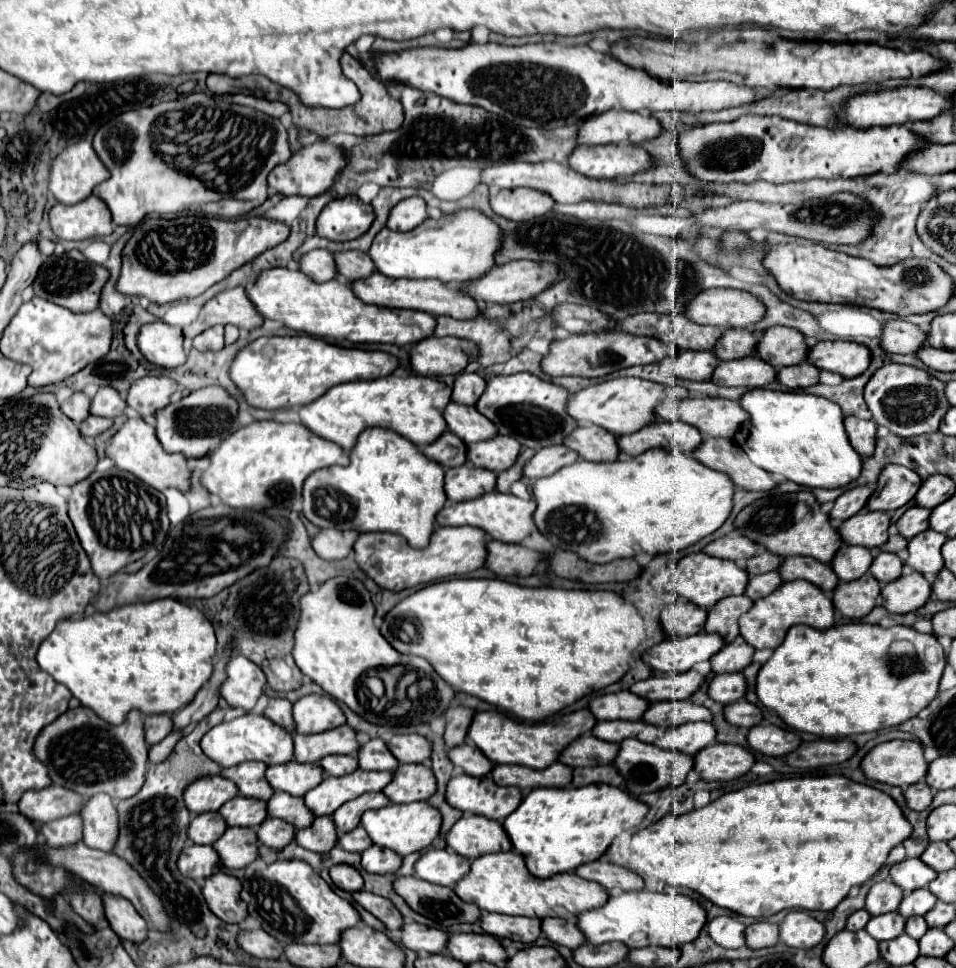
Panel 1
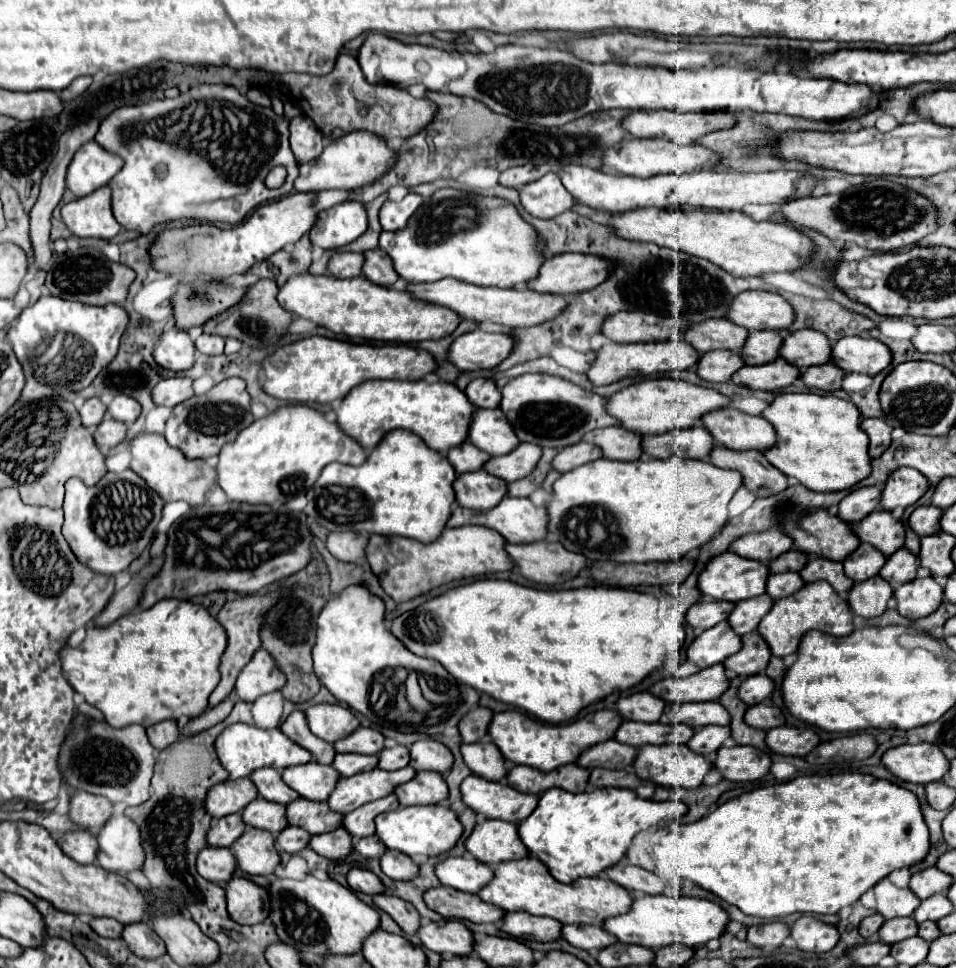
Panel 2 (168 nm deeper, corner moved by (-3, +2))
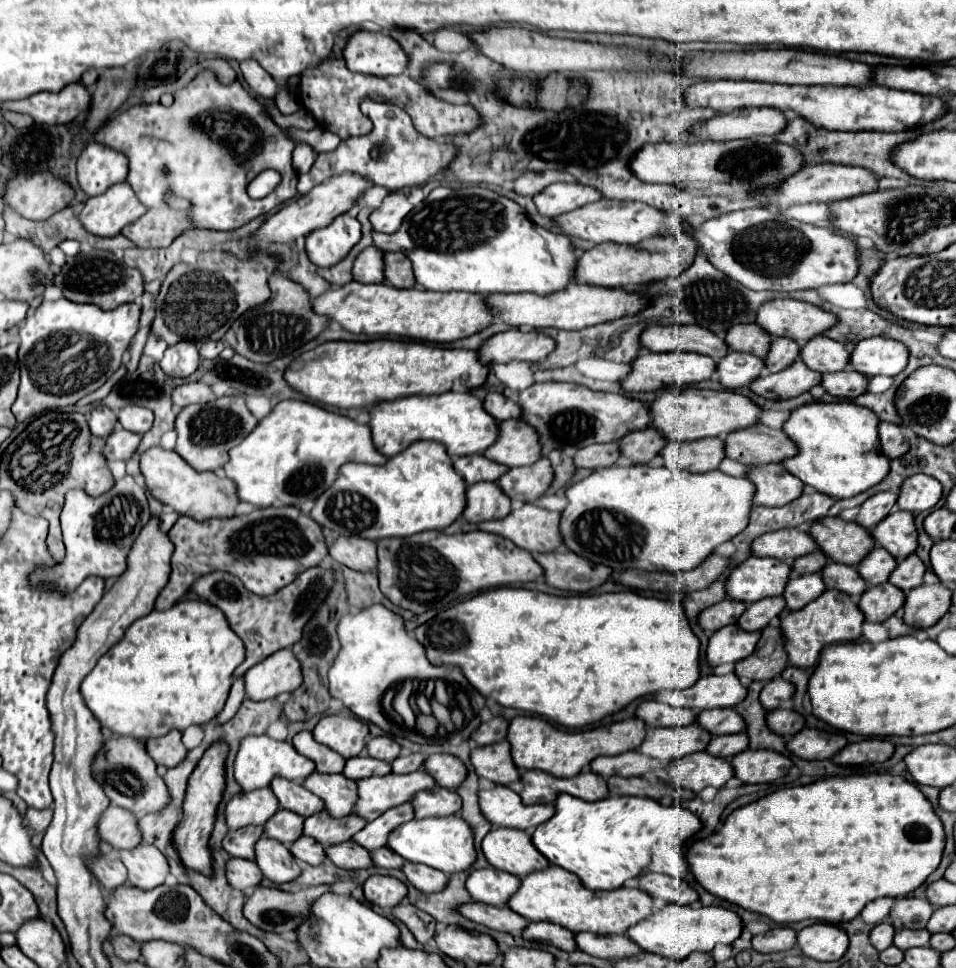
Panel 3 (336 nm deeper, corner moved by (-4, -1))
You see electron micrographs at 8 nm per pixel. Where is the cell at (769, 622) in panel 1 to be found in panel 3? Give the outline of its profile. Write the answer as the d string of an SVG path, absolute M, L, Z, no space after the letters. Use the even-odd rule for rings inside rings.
M828 589L818 599L808 603L800 611L782 611L780 627L786 637L786 651L790 655L790 665L794 667L812 667L820 655L820 651L830 643L844 643L844 641L856 641L862 635L862 623L864 613L854 603L850 595L844 595L842 591Z

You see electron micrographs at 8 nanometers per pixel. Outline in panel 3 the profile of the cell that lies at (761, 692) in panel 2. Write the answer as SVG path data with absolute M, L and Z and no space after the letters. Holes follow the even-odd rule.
M776 677L768 681L760 693L760 703L766 711L778 709L782 701L790 699L794 695L794 685L790 681L784 681L782 677Z

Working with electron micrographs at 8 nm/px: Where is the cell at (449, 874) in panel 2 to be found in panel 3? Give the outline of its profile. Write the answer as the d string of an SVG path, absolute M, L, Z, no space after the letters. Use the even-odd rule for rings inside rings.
M488 867L472 871L466 887L472 895L472 899L494 905L494 907L506 907L510 897L520 889L520 879L516 875L510 875L506 871Z

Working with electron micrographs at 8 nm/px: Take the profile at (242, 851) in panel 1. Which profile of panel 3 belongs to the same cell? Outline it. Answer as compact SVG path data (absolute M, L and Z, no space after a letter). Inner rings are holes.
M262 837L256 843L256 863L262 869L264 877L274 883L294 881L302 873L302 867L298 863L294 867L294 855L290 849L286 849L280 841L268 837Z

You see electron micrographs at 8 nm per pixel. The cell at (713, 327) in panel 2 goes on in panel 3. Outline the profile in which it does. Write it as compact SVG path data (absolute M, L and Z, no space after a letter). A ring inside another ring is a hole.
M756 323L734 325L726 333L726 343L732 351L742 351L742 353L752 353L756 357L766 357L770 351L772 335Z

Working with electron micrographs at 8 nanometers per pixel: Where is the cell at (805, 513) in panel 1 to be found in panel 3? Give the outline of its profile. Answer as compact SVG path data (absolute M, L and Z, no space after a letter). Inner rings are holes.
M840 517L816 521L810 535L828 557L844 565L858 565L876 545L868 529L858 523L842 521Z

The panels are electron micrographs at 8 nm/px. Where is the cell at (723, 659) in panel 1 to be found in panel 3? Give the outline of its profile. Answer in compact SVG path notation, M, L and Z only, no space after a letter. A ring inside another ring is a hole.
M768 625L762 631L754 655L736 663L736 675L746 681L770 681L778 677L788 663L788 653L784 649L782 629Z

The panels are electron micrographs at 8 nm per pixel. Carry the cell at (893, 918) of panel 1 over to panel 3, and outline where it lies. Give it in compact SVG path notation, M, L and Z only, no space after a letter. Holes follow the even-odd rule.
M904 929L894 935L894 945L902 951L912 947L928 947L928 941L930 941L930 933L926 929L920 929L920 931Z

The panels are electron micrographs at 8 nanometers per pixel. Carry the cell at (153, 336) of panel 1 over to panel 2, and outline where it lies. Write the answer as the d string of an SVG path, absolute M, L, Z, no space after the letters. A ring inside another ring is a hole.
M171 328L161 334L161 342L153 348L153 358L167 370L181 372L193 366L195 358L195 344L185 330Z

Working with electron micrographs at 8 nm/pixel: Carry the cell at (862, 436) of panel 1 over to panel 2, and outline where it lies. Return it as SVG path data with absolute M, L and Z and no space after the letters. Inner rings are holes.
M867 418L861 422L863 432L869 436L869 456L877 458L891 444L891 426L887 426L881 418Z

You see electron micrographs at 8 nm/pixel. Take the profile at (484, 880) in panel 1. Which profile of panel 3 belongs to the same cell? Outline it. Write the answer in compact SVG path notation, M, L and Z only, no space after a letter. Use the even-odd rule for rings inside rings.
M552 865L544 871L536 871L522 877L520 891L510 899L508 907L530 921L556 923L568 927L574 933L590 931L596 935L620 935L654 913L654 899L636 887L620 887L614 891L590 891L574 873Z

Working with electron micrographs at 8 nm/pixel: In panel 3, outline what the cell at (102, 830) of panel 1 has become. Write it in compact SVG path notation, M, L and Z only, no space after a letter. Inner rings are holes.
M140 845L130 851L120 851L120 859L128 869L128 881L142 891L162 885L170 873L168 859L152 845Z

